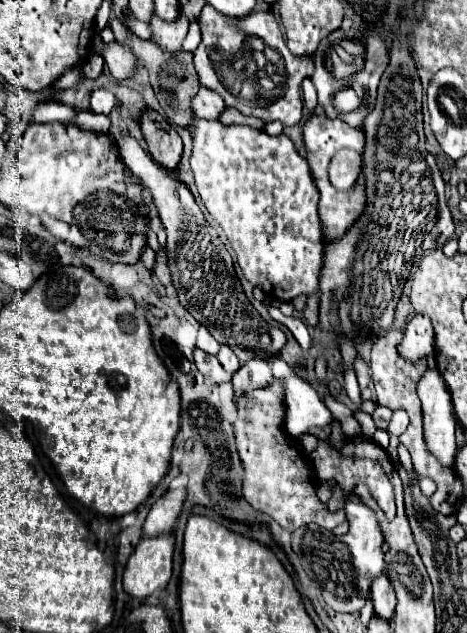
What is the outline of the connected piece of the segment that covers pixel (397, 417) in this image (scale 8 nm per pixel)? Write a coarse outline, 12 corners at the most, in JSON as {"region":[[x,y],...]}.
{"region":[[394,412],[388,434],[402,436],[408,428],[408,416]]}

